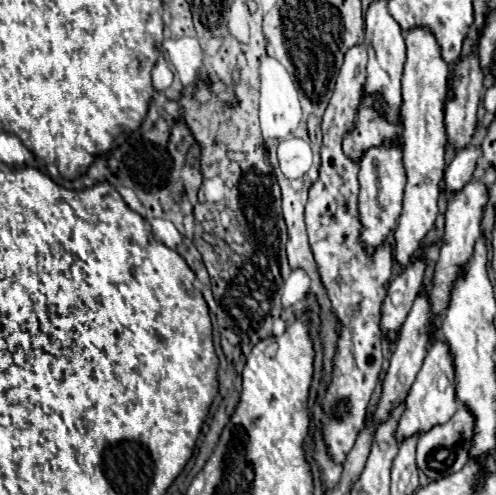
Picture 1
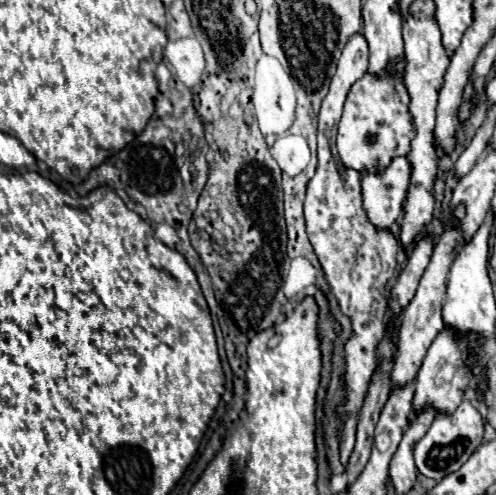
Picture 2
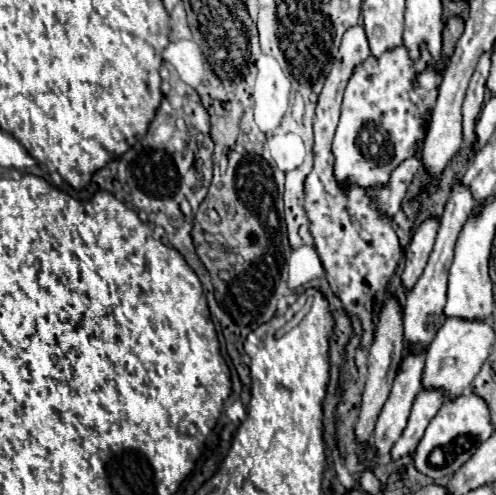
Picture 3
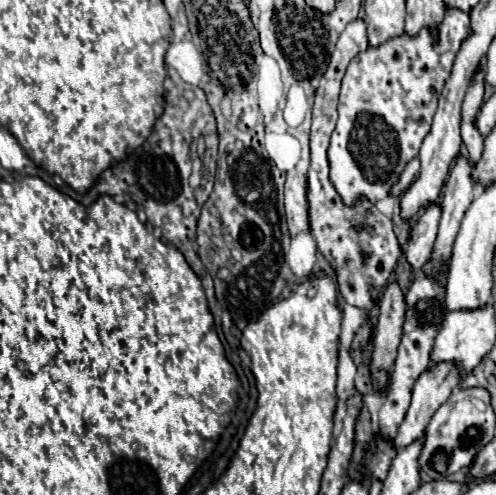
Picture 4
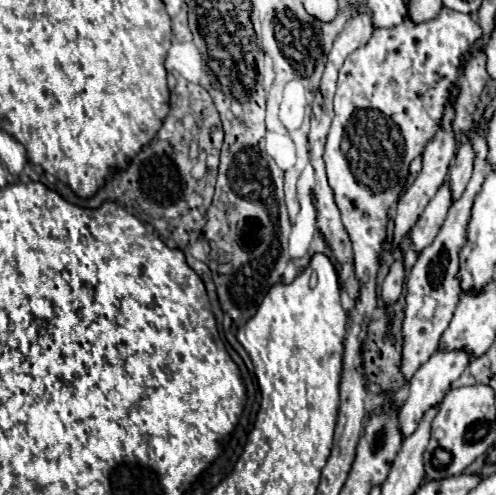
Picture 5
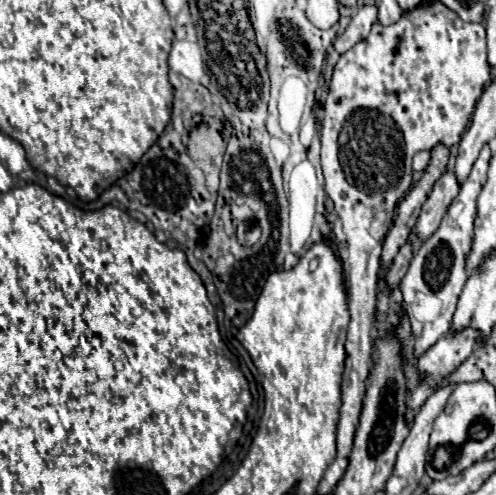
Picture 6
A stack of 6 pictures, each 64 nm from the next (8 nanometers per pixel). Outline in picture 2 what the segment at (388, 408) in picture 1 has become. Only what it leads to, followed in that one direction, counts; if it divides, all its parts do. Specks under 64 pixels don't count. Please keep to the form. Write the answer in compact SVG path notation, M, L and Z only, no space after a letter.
M446 228L440 244L434 248L432 260L420 280L420 286L416 290L416 296L412 298L412 302L408 304L408 308L404 310L402 318L400 318L400 334L398 334L398 348L396 348L396 360L392 360L392 388L404 388L404 384L410 384L414 380L414 376L420 370L420 364L426 356L428 346L432 344L432 340L436 338L436 334L440 334L444 330L444 322L442 322L442 300L446 294L446 280L448 280L448 272L454 260L454 248L456 248L456 240L460 238L458 230L454 228Z

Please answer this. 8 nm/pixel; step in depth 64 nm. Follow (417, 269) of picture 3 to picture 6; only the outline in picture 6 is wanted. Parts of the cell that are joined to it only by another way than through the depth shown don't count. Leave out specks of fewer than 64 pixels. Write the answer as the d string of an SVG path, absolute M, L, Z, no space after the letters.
M446 170L442 178L434 184L428 200L422 206L422 214L416 222L416 236L420 238L420 242L428 240L428 236L436 232L440 220L444 218L444 212L448 212L448 204L458 196L458 192L460 192L460 184L456 182L454 172Z

